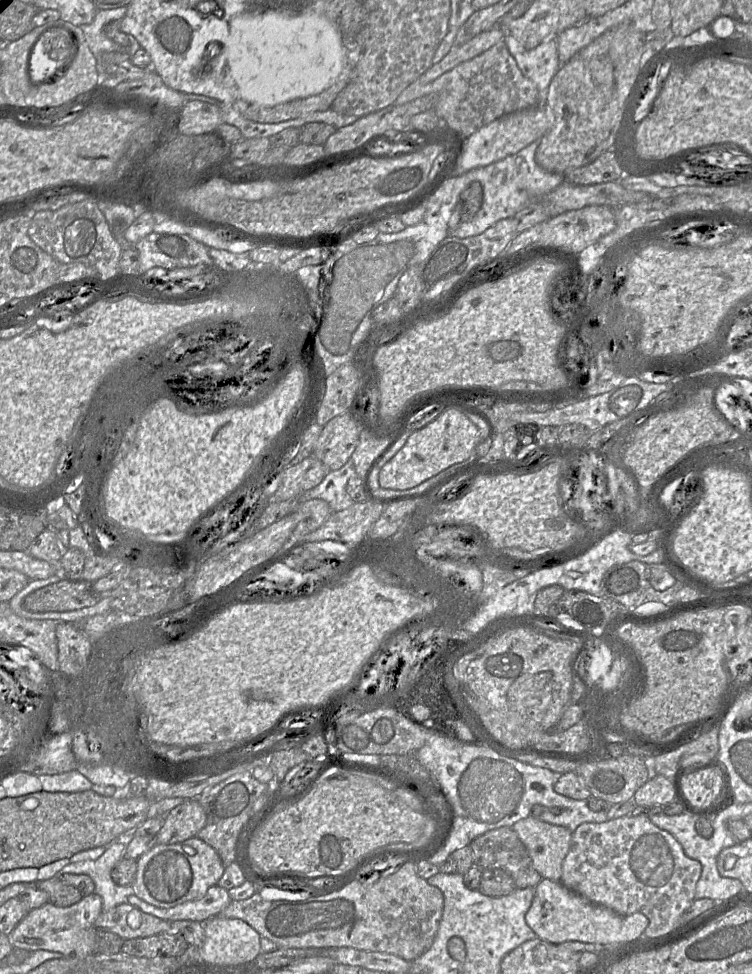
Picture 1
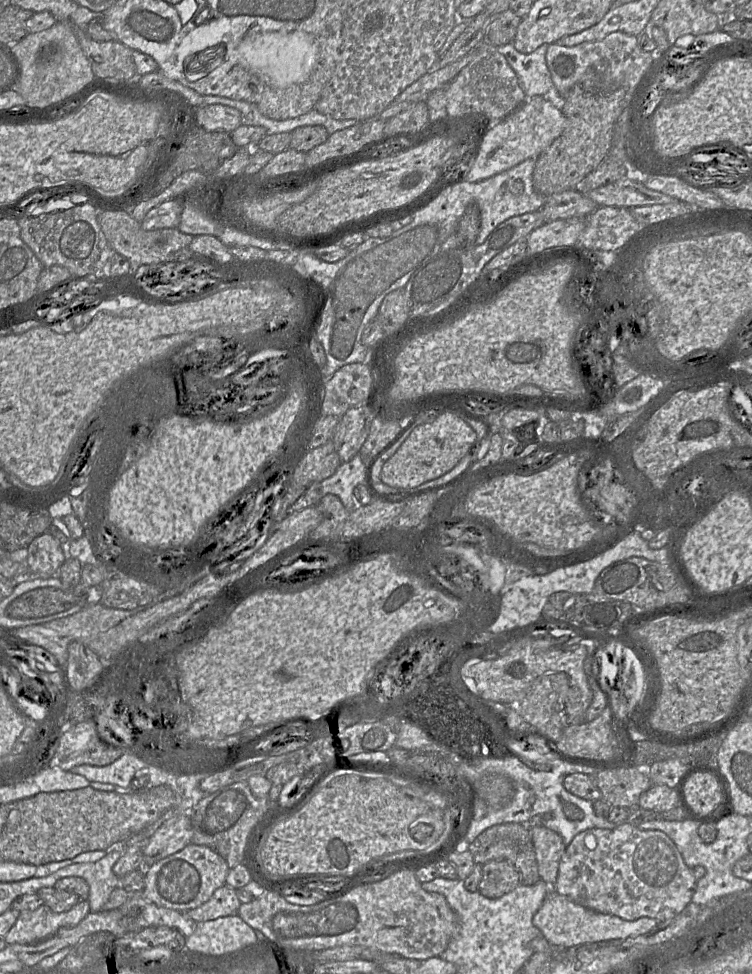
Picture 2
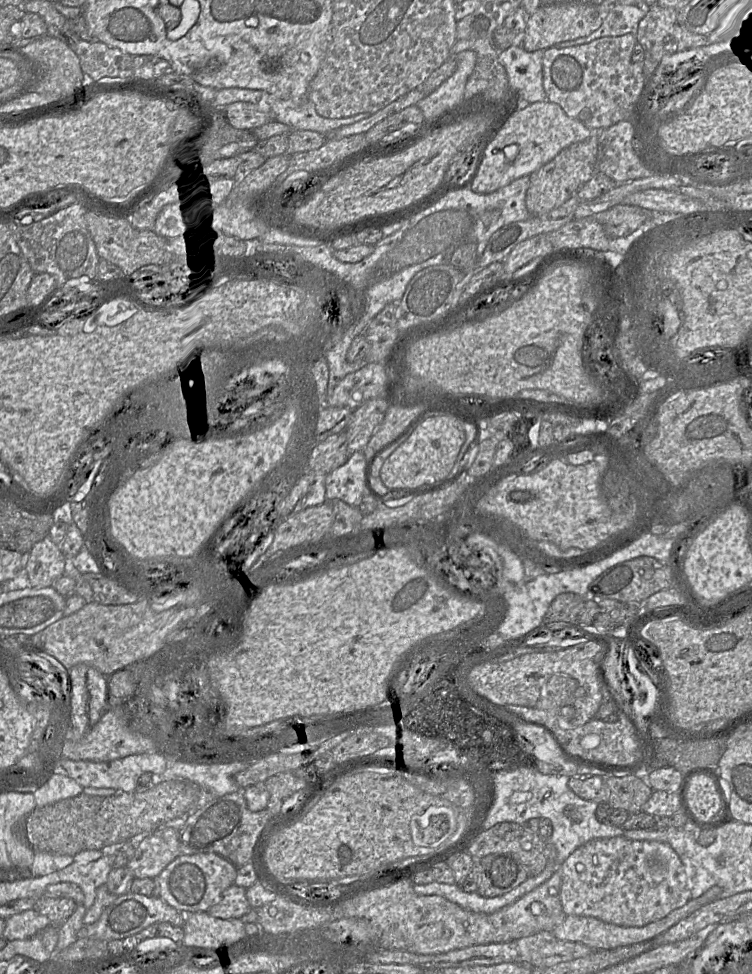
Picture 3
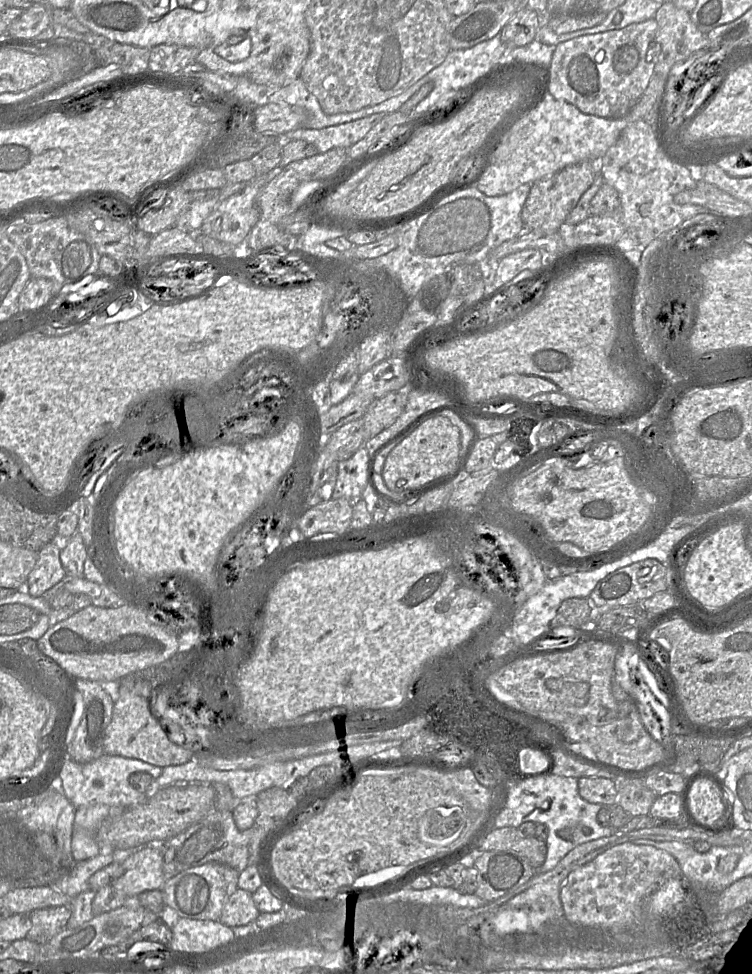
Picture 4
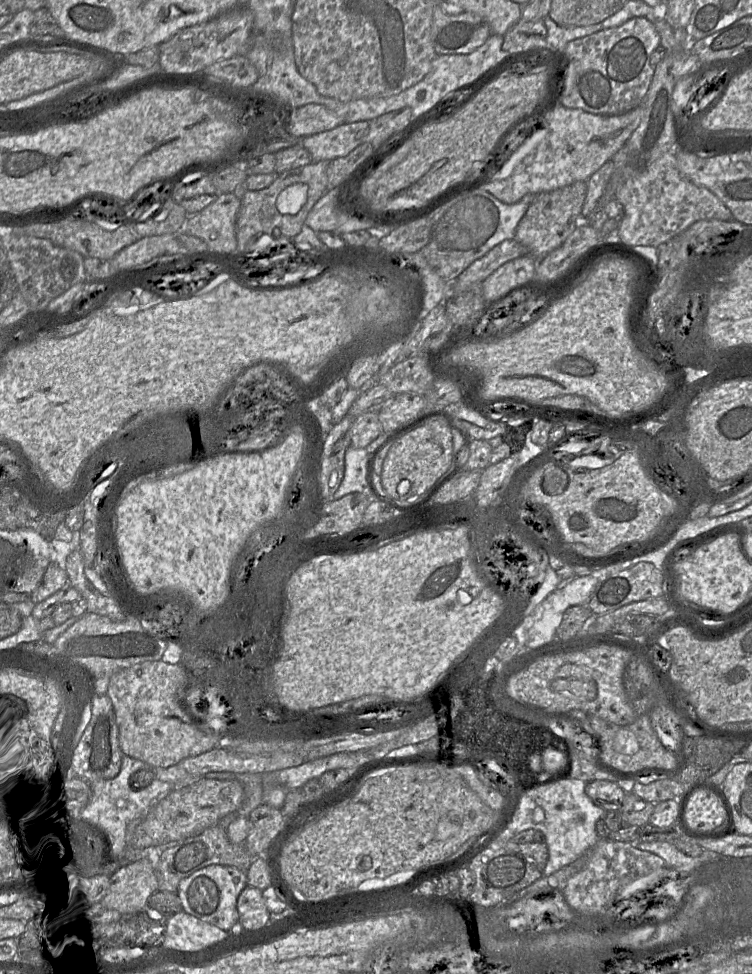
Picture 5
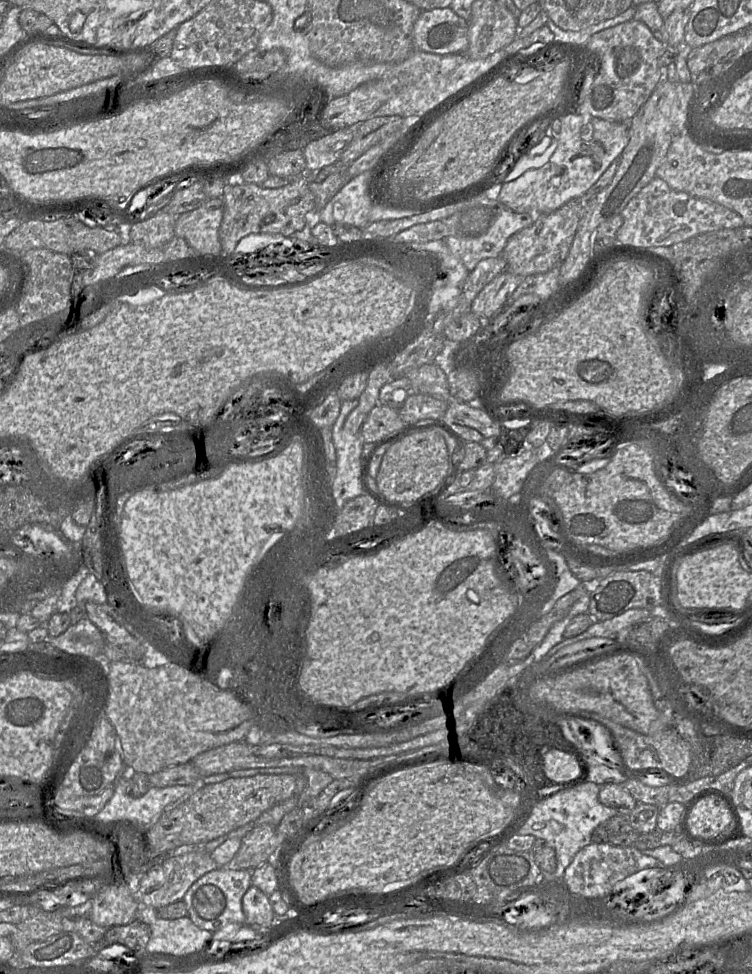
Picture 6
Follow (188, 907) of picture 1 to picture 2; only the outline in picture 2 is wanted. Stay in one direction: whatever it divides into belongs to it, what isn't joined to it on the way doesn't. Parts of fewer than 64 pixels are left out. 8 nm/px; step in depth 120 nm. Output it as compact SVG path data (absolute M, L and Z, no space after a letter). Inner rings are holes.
M225 884L218 888L206 903L183 913L187 913L197 923L205 922L237 915L241 904L236 889Z

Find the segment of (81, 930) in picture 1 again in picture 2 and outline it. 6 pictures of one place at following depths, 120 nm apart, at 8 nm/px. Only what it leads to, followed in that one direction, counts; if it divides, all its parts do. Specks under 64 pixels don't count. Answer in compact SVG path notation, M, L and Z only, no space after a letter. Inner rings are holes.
M81 900L72 909L53 912L43 904L35 910L20 911L15 924L5 935L6 944L33 944L54 935L60 928L77 926L90 913L88 900Z

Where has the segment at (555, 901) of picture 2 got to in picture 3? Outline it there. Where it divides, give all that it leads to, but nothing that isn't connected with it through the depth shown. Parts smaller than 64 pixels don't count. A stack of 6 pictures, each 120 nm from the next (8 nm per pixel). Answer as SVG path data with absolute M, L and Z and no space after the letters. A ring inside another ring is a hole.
M713 886L700 897L691 898L685 905L674 909L665 917L642 927L619 926L604 922L595 917L567 915L564 921L553 929L552 933L560 940L580 942L592 949L614 949L625 945L633 945L635 943L654 939L701 907L718 899L724 899L721 898L721 892L721 887Z

